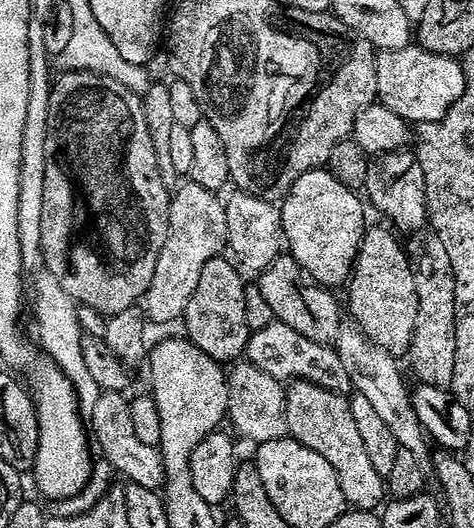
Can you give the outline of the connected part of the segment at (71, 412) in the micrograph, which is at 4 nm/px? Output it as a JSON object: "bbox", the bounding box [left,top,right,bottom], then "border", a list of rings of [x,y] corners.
{"bbox":[26,364,93,497],"border":[[[43,364],[37,365],[35,372],[29,373],[28,381],[26,380],[35,402],[35,413],[39,423],[39,441],[33,465],[35,484],[43,496],[78,497],[79,491],[83,487],[88,487],[93,467],[91,452],[87,449],[89,432],[85,427],[84,417],[83,420],[79,417],[79,401],[75,398],[75,391],[71,389],[70,382],[58,370],[47,372],[48,365]]]}

